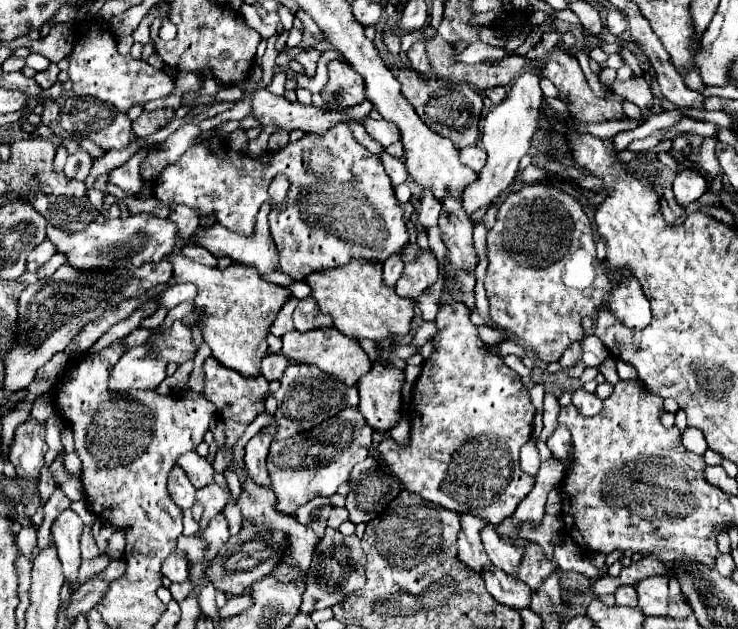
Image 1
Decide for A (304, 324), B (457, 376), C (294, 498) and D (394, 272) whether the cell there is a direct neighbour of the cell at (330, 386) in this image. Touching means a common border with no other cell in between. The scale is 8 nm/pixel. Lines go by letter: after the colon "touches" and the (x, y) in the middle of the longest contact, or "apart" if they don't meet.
A: apart
B: apart
C: touches (315, 425)
D: apart

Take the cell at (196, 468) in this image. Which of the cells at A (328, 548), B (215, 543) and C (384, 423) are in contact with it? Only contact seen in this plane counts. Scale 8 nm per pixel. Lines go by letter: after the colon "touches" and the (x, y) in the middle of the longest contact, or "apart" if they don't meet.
A: apart
B: apart
C: apart

